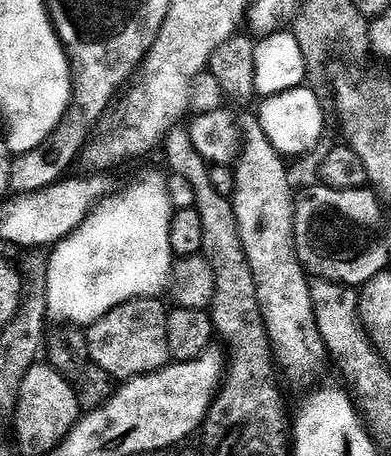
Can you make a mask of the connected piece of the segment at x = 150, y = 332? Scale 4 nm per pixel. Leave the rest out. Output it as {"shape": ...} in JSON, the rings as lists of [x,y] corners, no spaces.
{"shape":[[[158,297],[134,298],[132,302],[121,304],[110,310],[103,318],[98,318],[95,322],[90,323],[88,330],[91,331],[87,334],[87,346],[91,349],[90,361],[101,367],[115,380],[126,380],[142,374],[152,374],[168,365],[172,361],[169,310],[168,307],[163,307],[159,301]]]}

